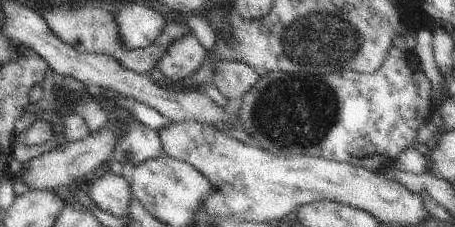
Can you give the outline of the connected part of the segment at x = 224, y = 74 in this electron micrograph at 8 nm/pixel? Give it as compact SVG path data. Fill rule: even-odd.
M222 61L217 64L212 82L227 98L243 98L243 96L258 82L261 76L253 66L240 61Z

